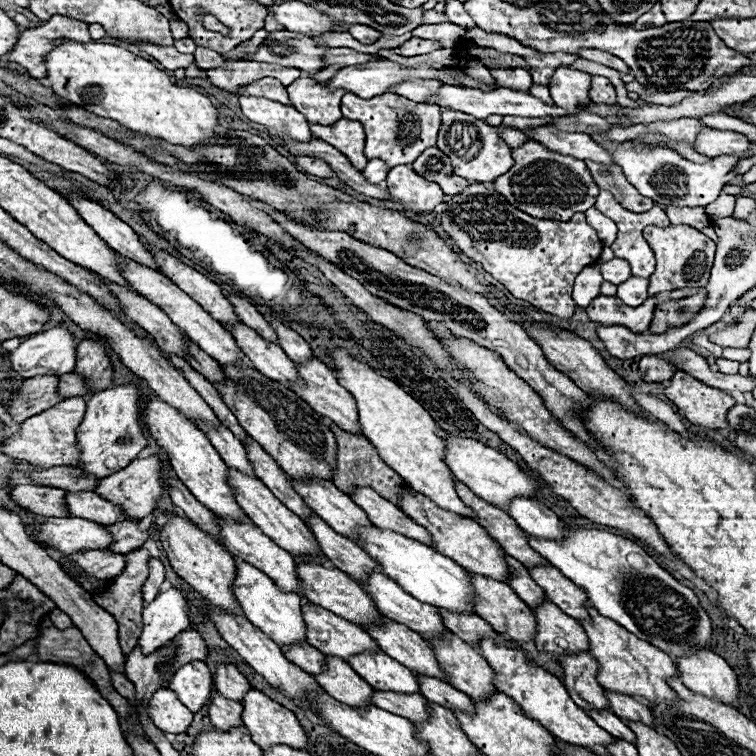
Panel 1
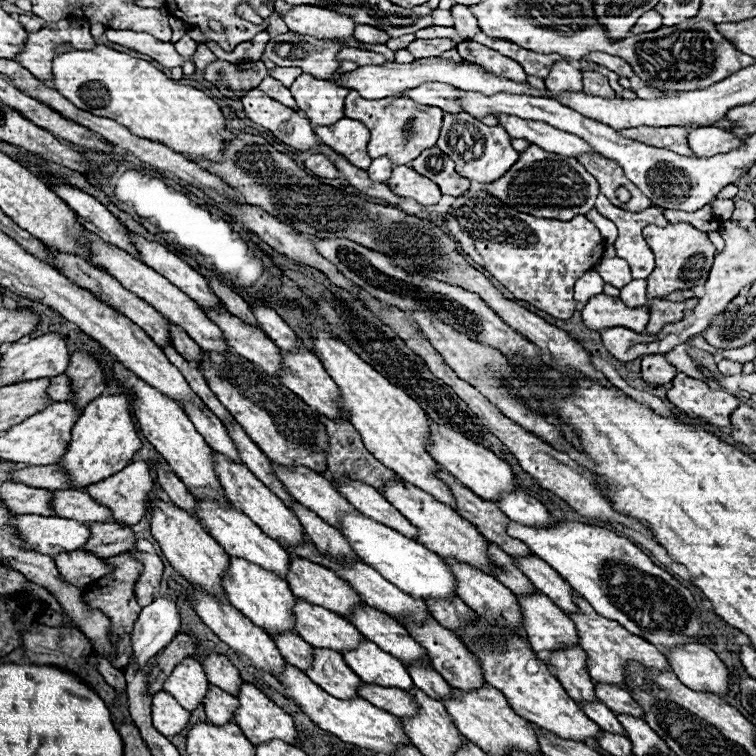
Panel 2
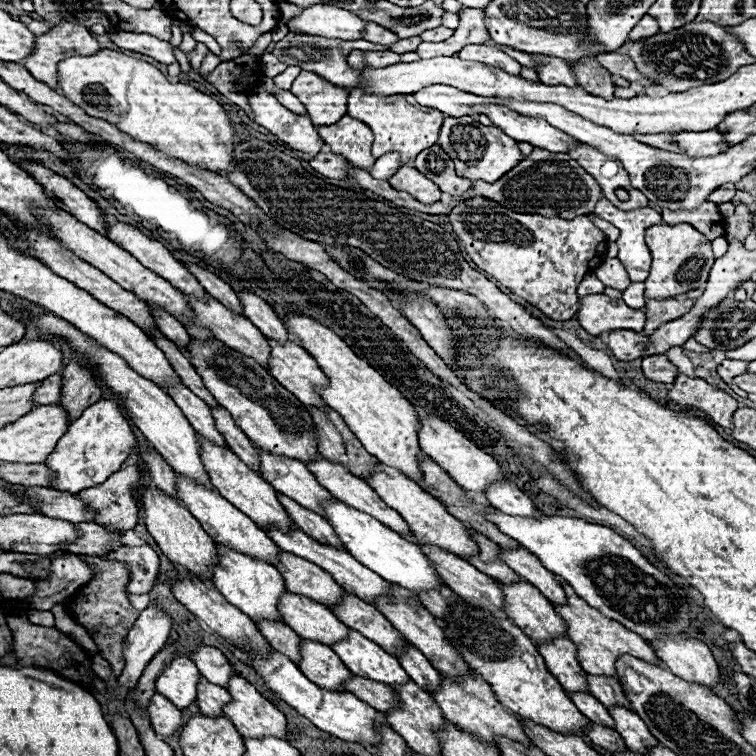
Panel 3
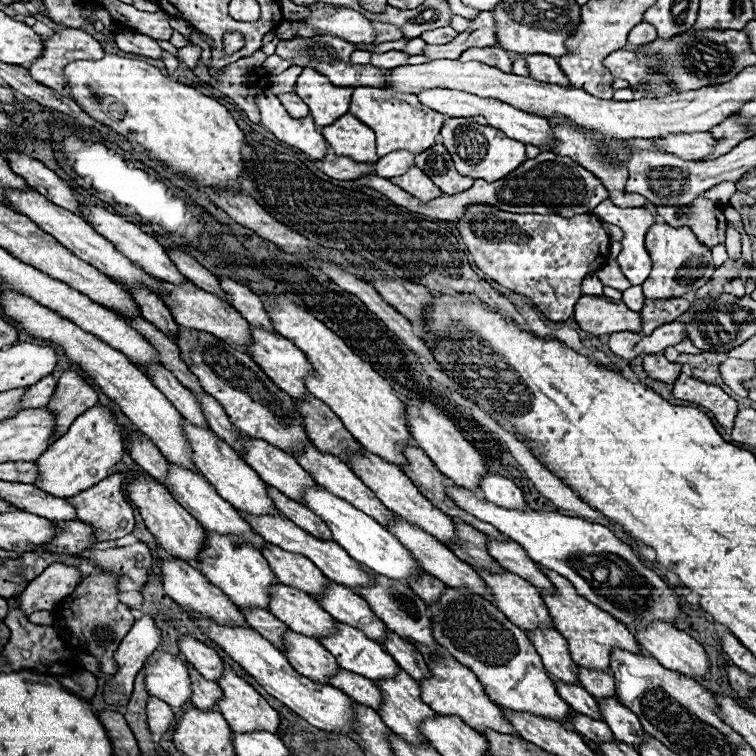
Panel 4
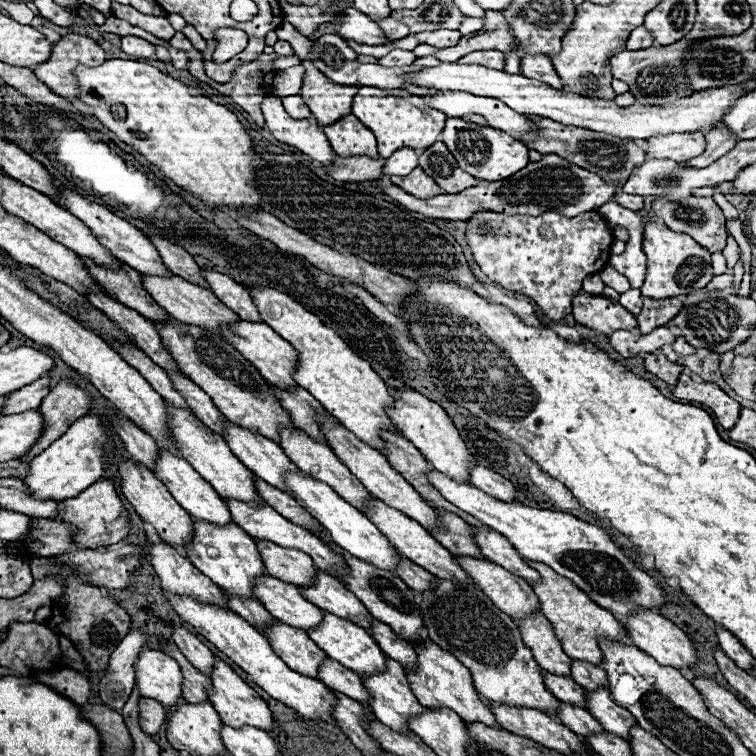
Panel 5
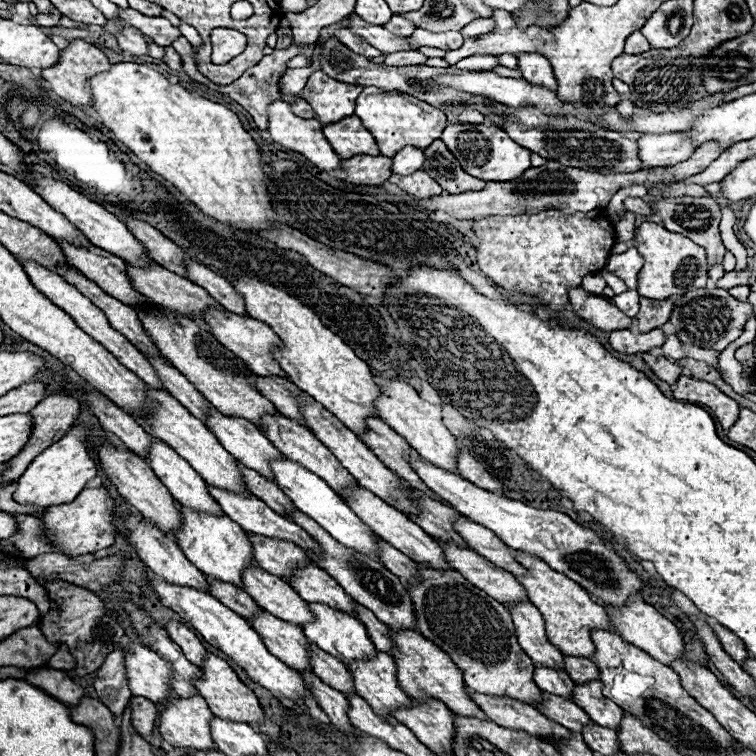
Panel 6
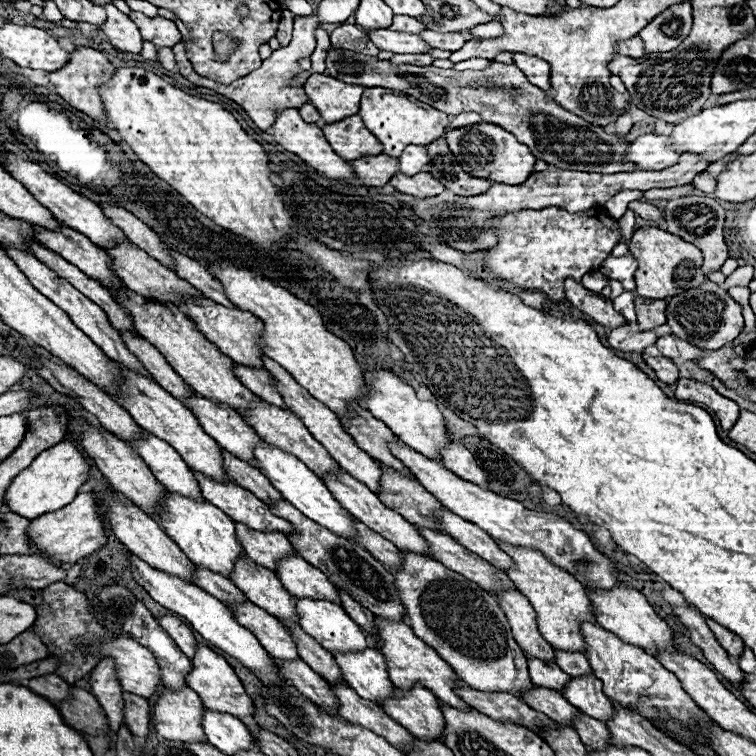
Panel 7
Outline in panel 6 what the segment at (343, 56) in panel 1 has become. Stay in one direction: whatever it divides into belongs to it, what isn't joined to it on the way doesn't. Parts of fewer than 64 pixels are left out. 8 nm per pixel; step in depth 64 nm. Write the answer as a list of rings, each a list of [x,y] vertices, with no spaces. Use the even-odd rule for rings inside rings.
[[[400,50],[400,52],[388,54],[384,62],[388,66],[419,65],[426,62],[426,56],[420,54],[418,50]]]

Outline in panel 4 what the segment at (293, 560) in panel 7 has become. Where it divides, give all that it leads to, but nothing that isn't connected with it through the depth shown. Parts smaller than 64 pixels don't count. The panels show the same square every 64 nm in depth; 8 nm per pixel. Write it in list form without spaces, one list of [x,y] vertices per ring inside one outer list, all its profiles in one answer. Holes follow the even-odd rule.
[[[330,582],[328,592],[322,598],[318,598],[318,602],[338,622],[350,624],[350,626],[362,630],[368,638],[372,638],[380,644],[386,640],[386,630],[388,630],[386,624],[370,610],[368,602],[364,598],[360,598],[358,594],[354,594],[352,590]]]

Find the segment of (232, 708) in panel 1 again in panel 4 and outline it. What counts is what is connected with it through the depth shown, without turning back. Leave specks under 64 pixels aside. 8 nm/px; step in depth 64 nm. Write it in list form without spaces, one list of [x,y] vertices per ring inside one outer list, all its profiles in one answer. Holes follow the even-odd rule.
[[[190,664],[190,678],[192,678],[192,698],[190,702],[200,708],[200,710],[214,710],[220,696],[222,696],[222,690],[216,682],[210,682],[206,678],[202,678]]]

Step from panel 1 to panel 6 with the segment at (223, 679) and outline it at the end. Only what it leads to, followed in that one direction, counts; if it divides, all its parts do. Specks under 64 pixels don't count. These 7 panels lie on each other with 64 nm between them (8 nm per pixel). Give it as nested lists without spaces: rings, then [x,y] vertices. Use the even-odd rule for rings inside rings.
[[[168,622],[166,630],[168,630],[170,638],[182,648],[184,656],[186,656],[192,664],[196,664],[196,666],[202,666],[202,664],[204,664],[206,648],[202,646],[202,642],[198,640],[198,636],[196,636],[190,628],[186,628],[186,626],[180,624],[180,622]]]

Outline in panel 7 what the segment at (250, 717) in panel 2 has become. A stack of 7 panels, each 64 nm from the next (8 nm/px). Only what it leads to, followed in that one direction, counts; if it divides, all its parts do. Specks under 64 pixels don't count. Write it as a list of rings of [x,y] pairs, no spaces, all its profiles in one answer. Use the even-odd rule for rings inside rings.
[[[198,646],[196,650],[196,656],[192,660],[194,668],[190,670],[190,674],[186,676],[186,682],[188,686],[200,694],[204,706],[208,710],[214,710],[214,712],[226,712],[226,714],[232,714],[236,718],[244,718],[244,716],[254,716],[256,708],[254,708],[254,702],[252,698],[246,694],[242,682],[238,680],[238,676],[234,674],[232,666],[222,658],[218,656],[216,652],[212,652],[210,648],[206,646]]]

